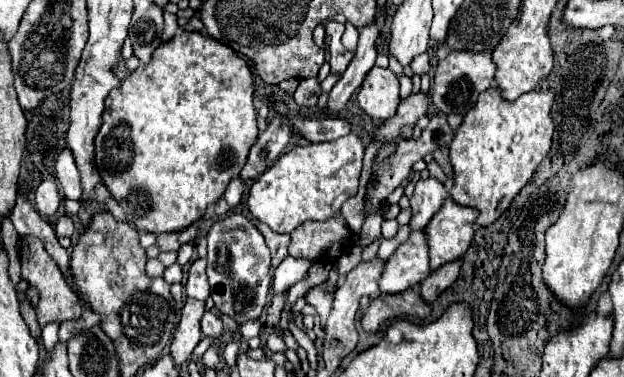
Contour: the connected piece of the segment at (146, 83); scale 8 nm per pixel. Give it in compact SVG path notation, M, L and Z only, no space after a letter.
M184 32L160 44L148 64L140 64L110 92L102 128L94 138L96 166L102 182L126 212L128 222L132 220L138 230L162 234L184 230L204 216L208 204L216 202L230 180L240 174L258 138L254 90L254 74L248 62L228 44L202 32Z

